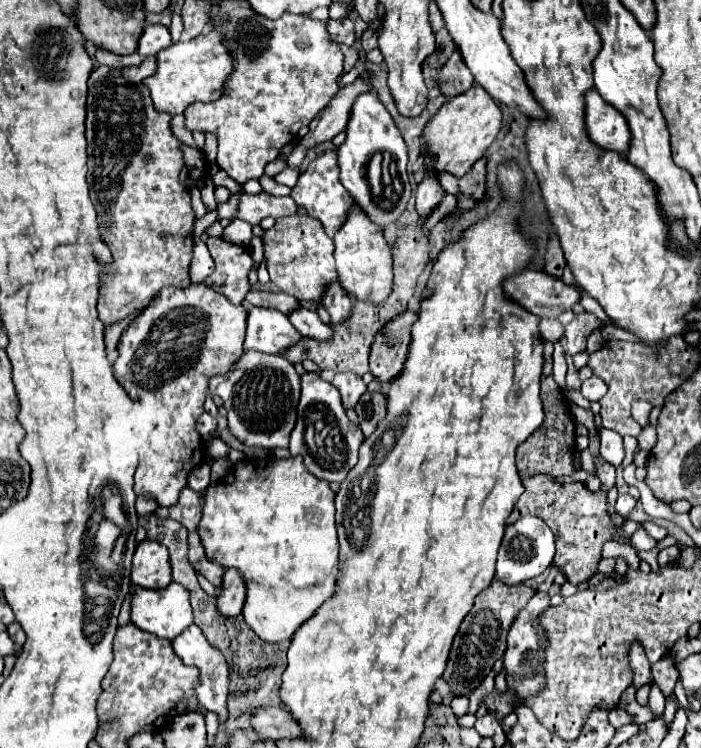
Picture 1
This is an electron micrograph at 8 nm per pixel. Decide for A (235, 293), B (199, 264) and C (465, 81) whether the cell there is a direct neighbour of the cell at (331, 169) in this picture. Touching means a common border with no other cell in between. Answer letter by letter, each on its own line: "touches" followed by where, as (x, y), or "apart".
A: apart
B: apart
C: apart

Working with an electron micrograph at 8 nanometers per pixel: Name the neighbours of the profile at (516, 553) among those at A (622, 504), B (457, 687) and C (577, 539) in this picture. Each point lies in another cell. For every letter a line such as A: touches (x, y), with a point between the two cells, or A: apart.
A: apart
B: touches (507, 583)
C: touches (546, 524)

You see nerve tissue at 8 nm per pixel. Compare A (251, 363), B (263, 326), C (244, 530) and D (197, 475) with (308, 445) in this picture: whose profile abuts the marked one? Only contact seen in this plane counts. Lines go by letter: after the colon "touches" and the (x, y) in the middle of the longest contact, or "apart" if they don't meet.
A: touches (296, 412)
B: apart
C: touches (309, 470)
D: apart

